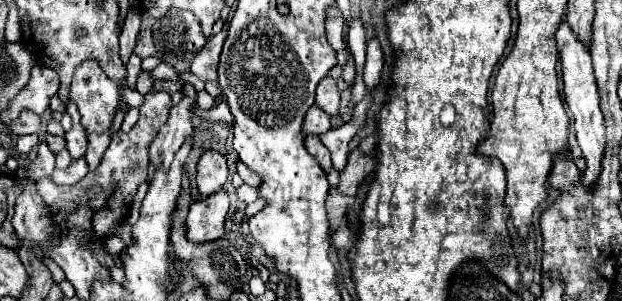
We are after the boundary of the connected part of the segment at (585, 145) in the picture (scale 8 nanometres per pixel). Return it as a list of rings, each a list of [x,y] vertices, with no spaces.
[[[566,16],[562,18],[562,24],[556,30],[556,42],[558,42],[558,52],[560,52],[560,62],[562,62],[564,98],[574,116],[576,140],[578,140],[578,146],[582,148],[582,156],[588,166],[586,172],[582,174],[582,182],[586,186],[590,186],[598,180],[600,168],[602,168],[602,158],[604,158],[604,118],[600,112],[600,96],[598,96],[598,88],[596,88],[596,80],[594,80],[592,60],[590,60],[588,48],[576,38],[570,24],[566,22]]]

